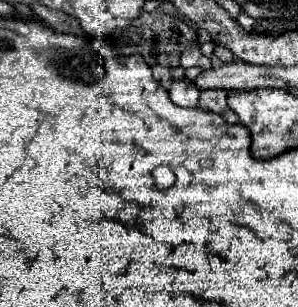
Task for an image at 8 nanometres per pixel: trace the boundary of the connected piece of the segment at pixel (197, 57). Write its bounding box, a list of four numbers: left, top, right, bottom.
[180,44,210,68]

